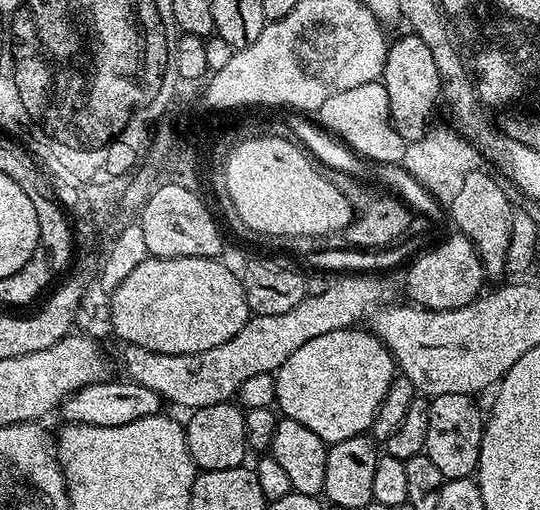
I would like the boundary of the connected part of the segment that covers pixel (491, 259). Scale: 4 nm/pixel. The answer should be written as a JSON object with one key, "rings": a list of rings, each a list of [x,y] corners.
{"rings":[[[476,170],[469,174],[455,202],[447,205],[447,216],[453,219],[453,224],[457,227],[454,229],[460,235],[466,236],[475,246],[486,277],[506,275],[505,263],[507,262],[507,250],[511,246],[513,237],[514,211],[515,205],[509,201],[504,186],[483,170]]]}

